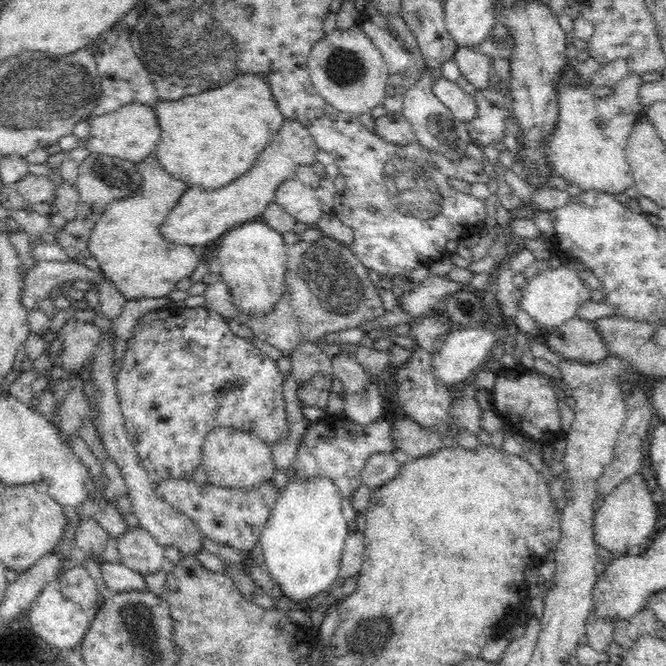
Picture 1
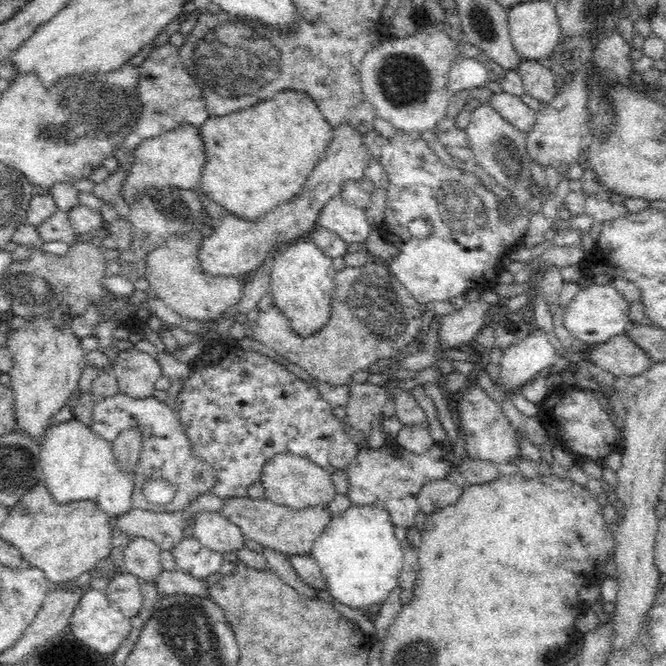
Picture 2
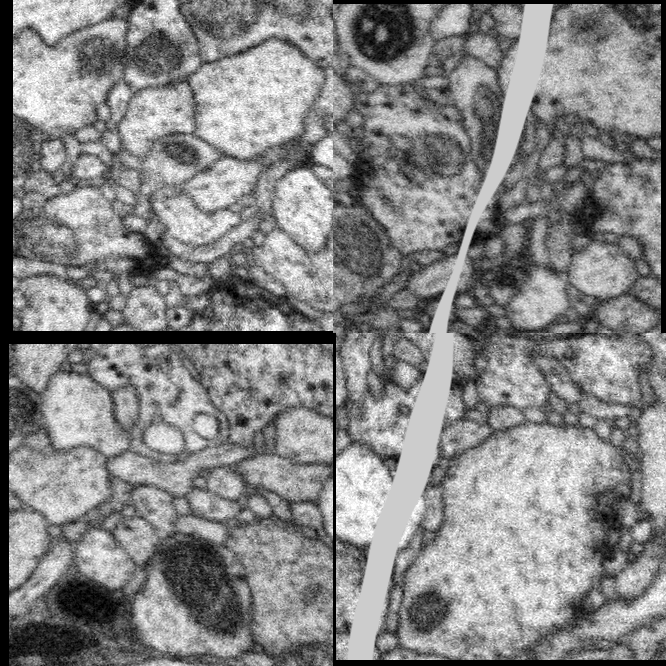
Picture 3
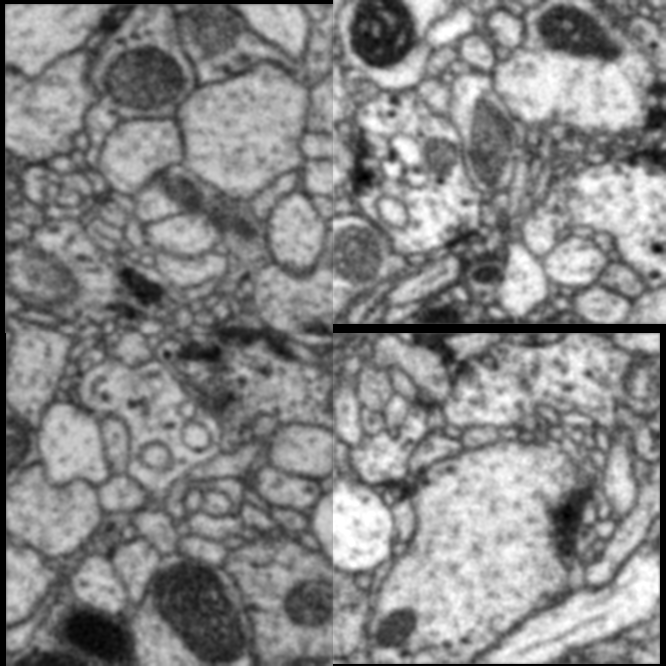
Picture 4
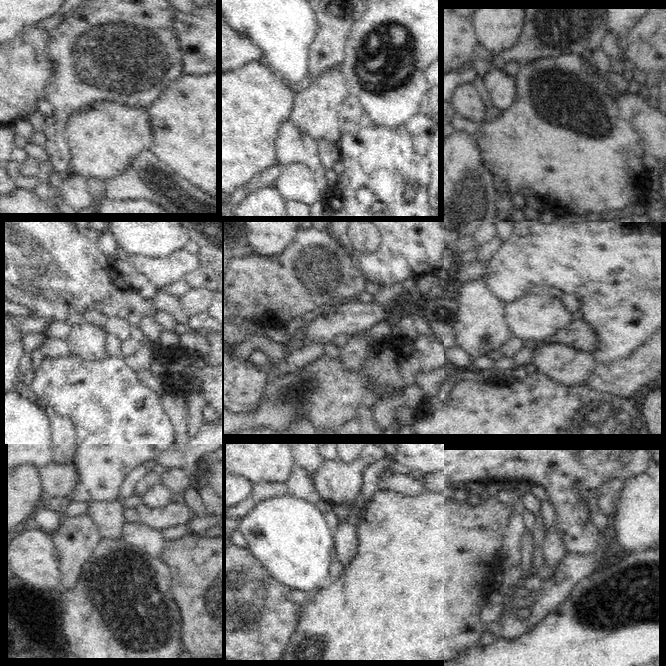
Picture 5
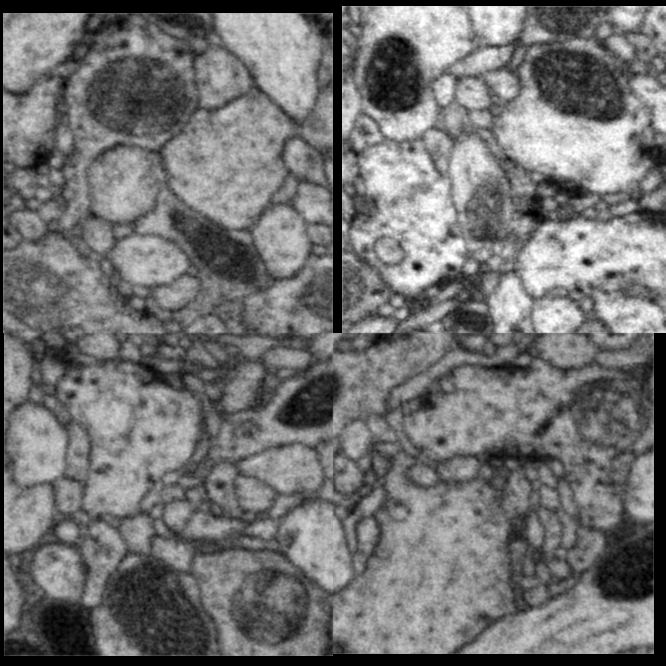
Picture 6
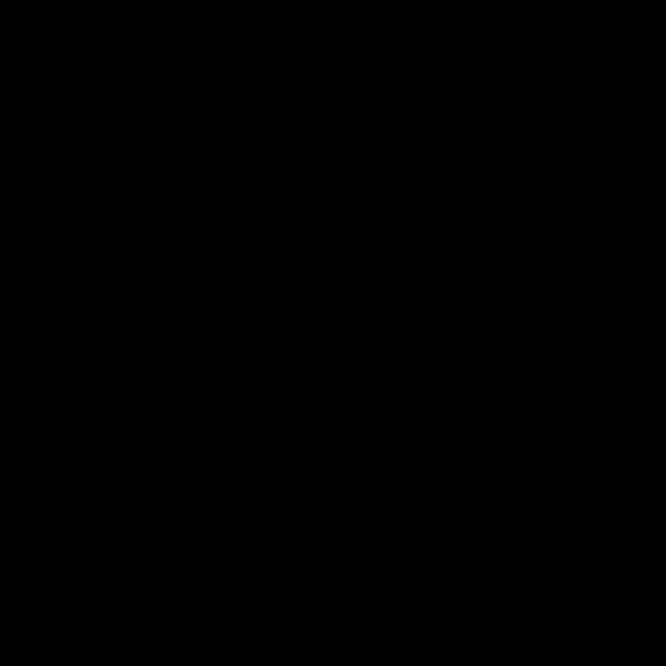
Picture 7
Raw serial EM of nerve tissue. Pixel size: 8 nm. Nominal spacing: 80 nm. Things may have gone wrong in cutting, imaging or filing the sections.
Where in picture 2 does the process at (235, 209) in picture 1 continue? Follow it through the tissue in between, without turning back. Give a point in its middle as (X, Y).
(235, 249)

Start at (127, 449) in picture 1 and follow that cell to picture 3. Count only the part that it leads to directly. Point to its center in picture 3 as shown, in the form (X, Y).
(223, 483)

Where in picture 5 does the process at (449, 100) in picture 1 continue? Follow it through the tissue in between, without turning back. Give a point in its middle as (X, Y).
(465, 100)

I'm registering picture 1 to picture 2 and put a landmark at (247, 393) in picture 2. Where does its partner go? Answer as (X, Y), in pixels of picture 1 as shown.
(192, 364)

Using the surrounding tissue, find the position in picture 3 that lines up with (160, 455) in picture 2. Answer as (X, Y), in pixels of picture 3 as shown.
(165, 402)

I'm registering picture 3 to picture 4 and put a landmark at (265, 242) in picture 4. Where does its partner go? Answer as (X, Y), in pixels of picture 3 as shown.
(275, 206)

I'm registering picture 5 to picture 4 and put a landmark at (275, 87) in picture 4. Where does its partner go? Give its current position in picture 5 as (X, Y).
(262, 87)

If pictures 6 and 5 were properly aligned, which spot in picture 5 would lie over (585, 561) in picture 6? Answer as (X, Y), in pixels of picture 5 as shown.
(559, 590)

